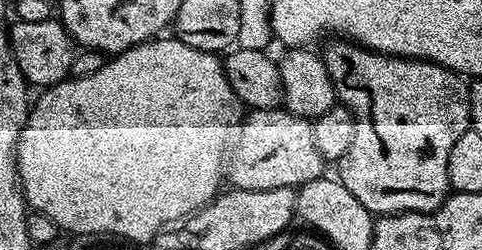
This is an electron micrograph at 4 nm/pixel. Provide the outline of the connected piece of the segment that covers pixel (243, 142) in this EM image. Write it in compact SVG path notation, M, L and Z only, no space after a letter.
M283 107L257 108L243 117L239 128L240 137L237 140L235 137L234 147L230 152L230 167L226 172L227 183L229 180L232 188L242 190L296 188L311 180L319 180L325 175L326 161L320 156L318 146L314 144L314 130L311 123L303 116L296 116Z

